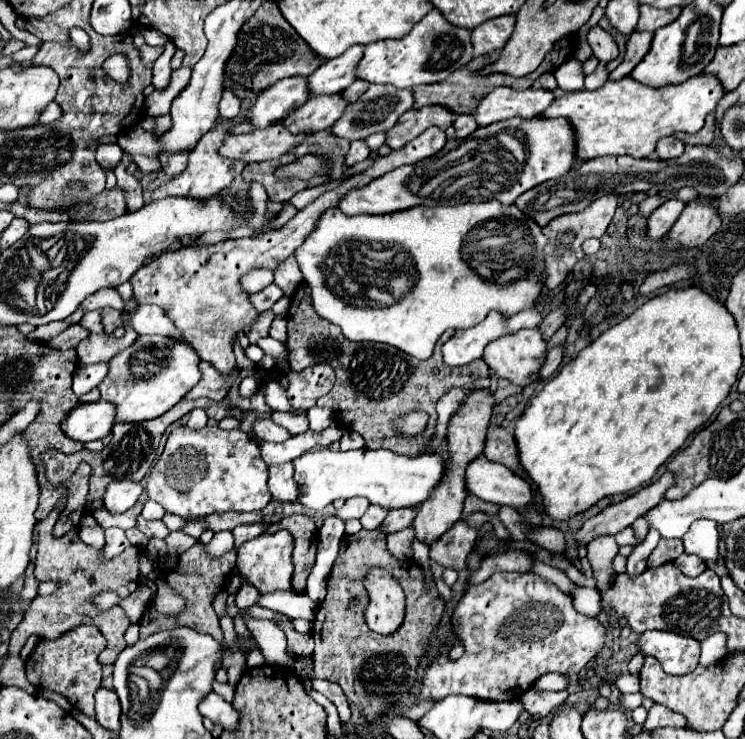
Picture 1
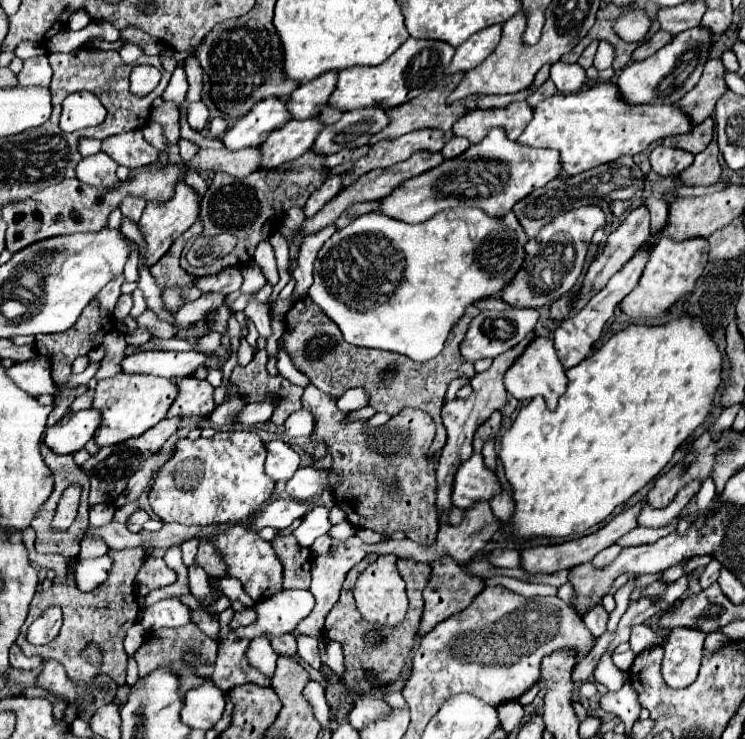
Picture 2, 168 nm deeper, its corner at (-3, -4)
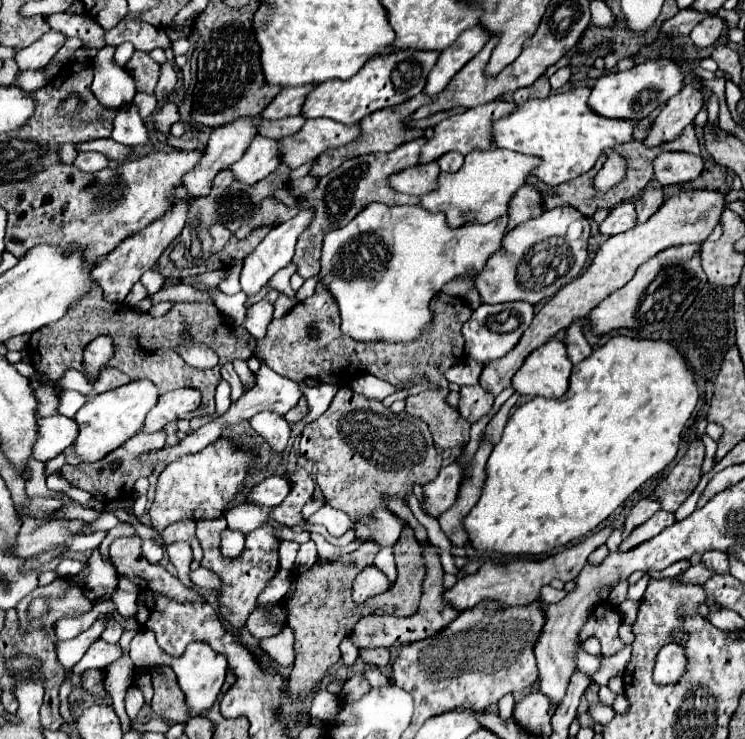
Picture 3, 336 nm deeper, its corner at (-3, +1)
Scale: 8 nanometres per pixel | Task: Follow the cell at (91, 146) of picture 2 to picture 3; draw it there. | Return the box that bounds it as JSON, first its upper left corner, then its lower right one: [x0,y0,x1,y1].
[59,144,78,164]

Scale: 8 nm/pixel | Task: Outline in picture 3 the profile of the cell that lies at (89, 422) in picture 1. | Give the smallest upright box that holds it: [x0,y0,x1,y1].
[33,414,79,462]

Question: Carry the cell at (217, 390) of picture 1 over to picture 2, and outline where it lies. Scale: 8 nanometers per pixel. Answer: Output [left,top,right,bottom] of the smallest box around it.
[167,377,213,417]

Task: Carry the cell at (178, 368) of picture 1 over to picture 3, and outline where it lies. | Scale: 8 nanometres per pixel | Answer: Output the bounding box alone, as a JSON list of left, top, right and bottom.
[75,378,159,462]

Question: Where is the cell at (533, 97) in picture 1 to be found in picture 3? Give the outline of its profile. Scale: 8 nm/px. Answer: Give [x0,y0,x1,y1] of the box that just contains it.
[419,100,517,164]

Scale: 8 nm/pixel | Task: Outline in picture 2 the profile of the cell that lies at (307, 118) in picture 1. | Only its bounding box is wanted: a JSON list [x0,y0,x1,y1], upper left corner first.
[259,117,323,169]

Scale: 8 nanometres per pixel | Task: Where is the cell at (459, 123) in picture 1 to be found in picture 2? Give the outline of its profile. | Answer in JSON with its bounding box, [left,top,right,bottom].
[441,139,469,159]

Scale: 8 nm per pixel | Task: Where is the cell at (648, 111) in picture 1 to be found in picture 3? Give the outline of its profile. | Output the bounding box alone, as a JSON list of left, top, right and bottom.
[493,86,639,186]

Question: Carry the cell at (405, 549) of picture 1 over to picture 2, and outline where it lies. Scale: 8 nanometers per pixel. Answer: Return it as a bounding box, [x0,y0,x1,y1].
[353,555,408,627]

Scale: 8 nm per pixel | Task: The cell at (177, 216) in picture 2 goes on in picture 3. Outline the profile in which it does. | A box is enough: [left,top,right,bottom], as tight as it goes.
[93,200,191,302]

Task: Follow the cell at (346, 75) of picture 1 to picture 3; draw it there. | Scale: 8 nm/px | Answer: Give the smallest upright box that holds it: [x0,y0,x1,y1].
[263,84,317,120]

